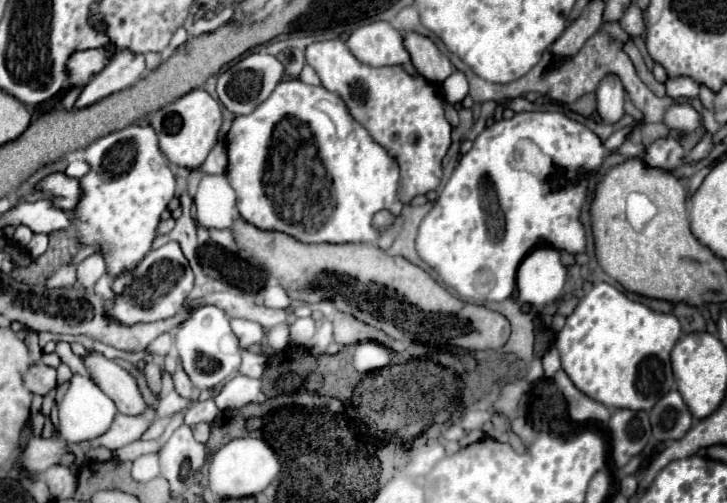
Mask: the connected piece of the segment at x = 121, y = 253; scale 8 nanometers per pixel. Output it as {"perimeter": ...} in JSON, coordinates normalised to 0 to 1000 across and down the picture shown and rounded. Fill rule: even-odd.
{"perimeter":[[[177,249],[128,280],[117,304],[125,340],[111,356],[114,392],[98,419],[106,471],[114,487],[136,483],[144,503],[153,551],[183,535],[208,495],[221,423],[241,384],[241,348],[219,296],[216,264],[208,249]]]}

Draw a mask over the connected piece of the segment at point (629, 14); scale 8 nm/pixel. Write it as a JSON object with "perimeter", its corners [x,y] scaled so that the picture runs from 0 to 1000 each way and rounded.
{"perimeter":[[[865,10],[865,18],[860,22],[860,30],[854,34],[854,54],[868,70],[868,74],[879,74],[887,66],[887,38],[884,38],[884,22],[876,10]]]}

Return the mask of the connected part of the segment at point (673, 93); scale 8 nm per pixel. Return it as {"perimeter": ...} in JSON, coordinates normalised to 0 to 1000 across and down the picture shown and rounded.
{"perimeter":[[[931,153],[931,157],[917,157],[915,165],[917,189],[928,201],[937,197],[959,197],[961,193],[961,169],[948,157],[948,153]]]}

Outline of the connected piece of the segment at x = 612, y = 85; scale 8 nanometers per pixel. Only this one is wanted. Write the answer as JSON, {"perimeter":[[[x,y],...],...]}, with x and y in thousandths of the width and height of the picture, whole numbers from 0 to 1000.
{"perimeter":[[[835,149],[821,177],[821,225],[832,245],[849,245],[857,233],[860,177],[846,149]]]}

